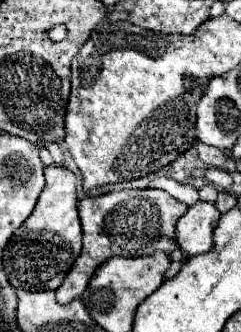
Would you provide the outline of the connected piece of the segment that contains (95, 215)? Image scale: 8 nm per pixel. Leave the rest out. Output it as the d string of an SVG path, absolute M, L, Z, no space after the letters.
M126 189L112 191L98 197L86 197L78 203L78 217L82 225L82 253L76 259L74 267L66 275L64 283L56 289L58 303L66 305L72 299L80 297L86 289L92 273L110 257L144 257L156 251L170 253L176 247L172 241L176 221L188 211L188 205L176 201L166 191L158 189Z

